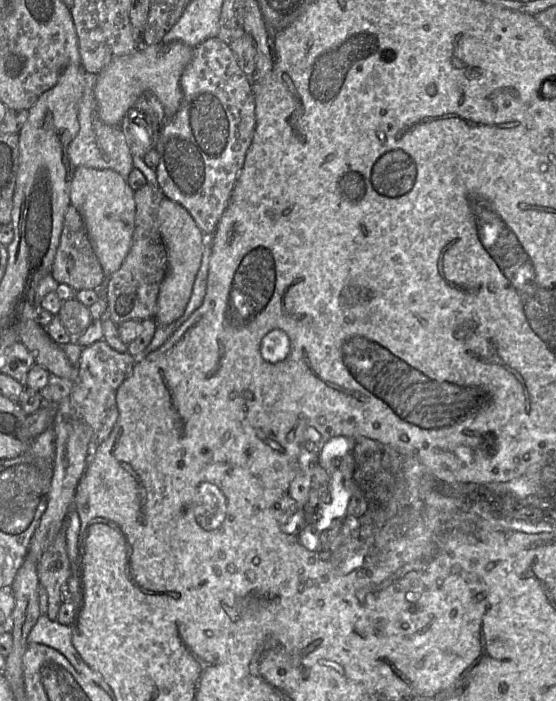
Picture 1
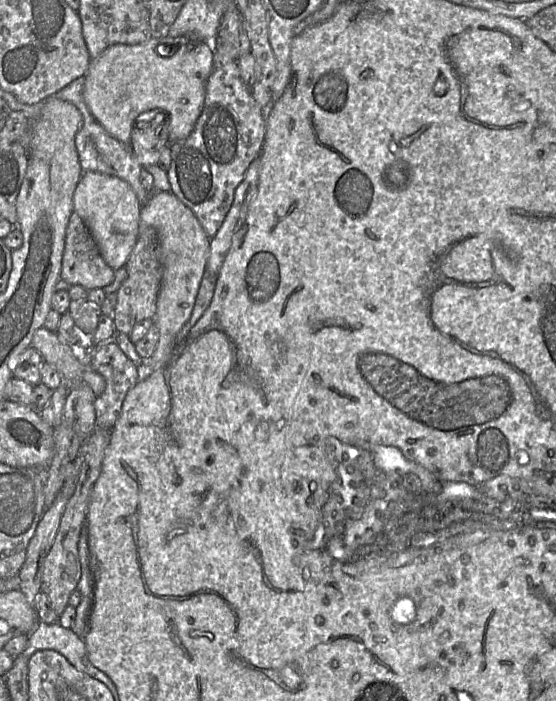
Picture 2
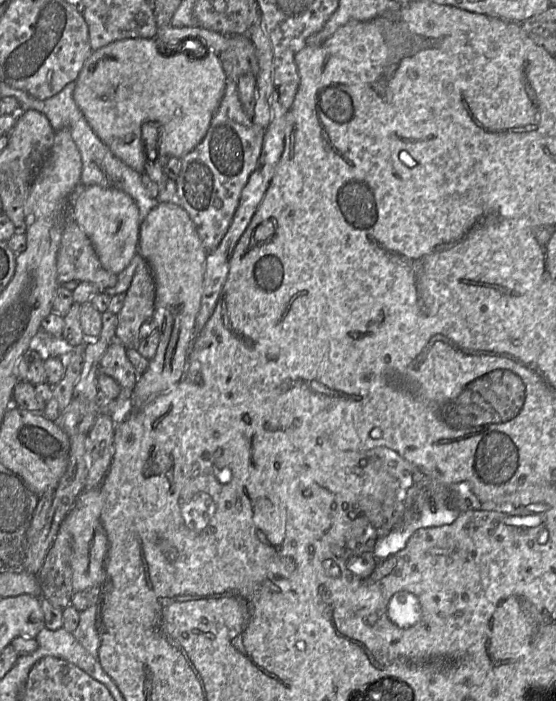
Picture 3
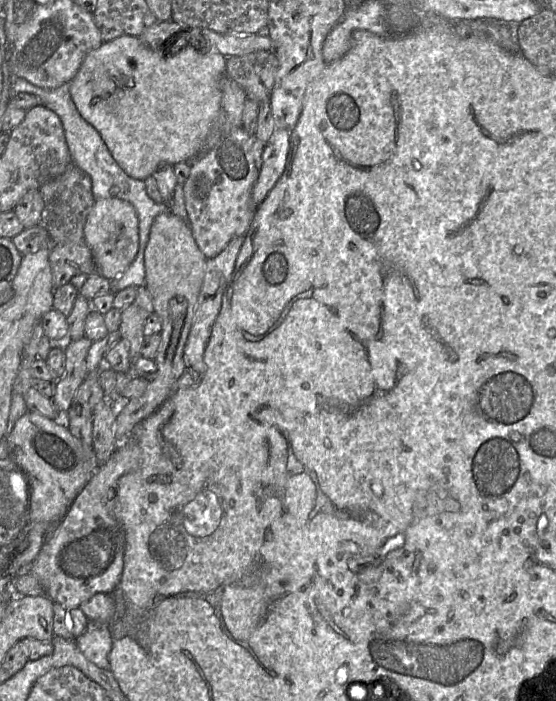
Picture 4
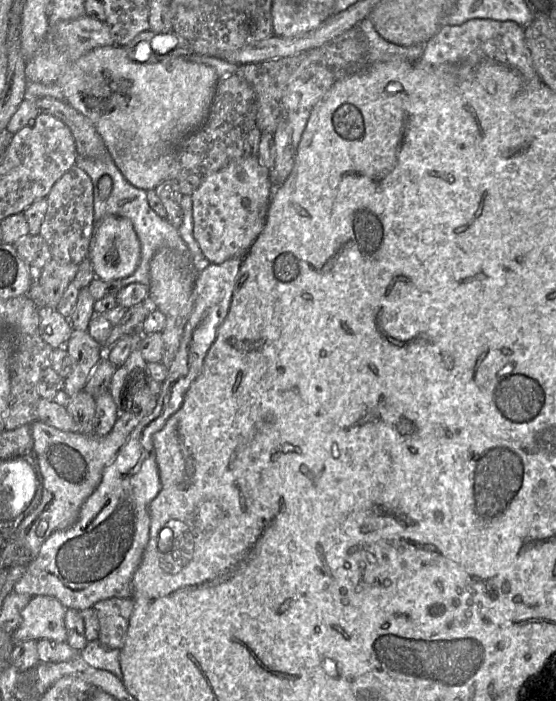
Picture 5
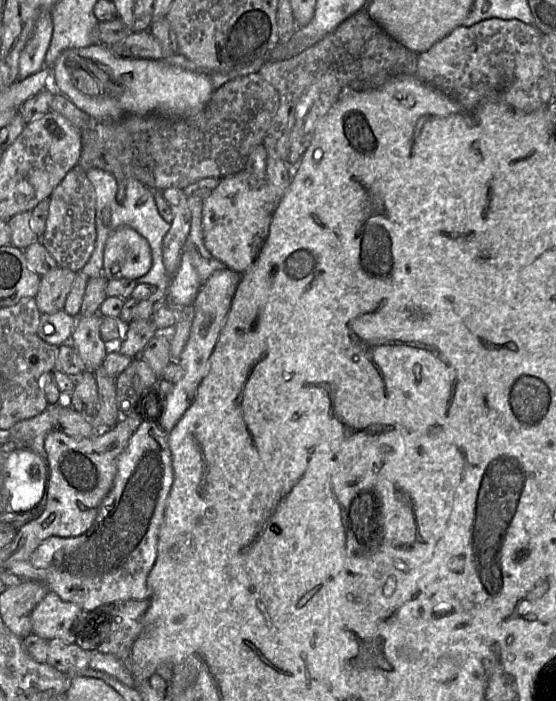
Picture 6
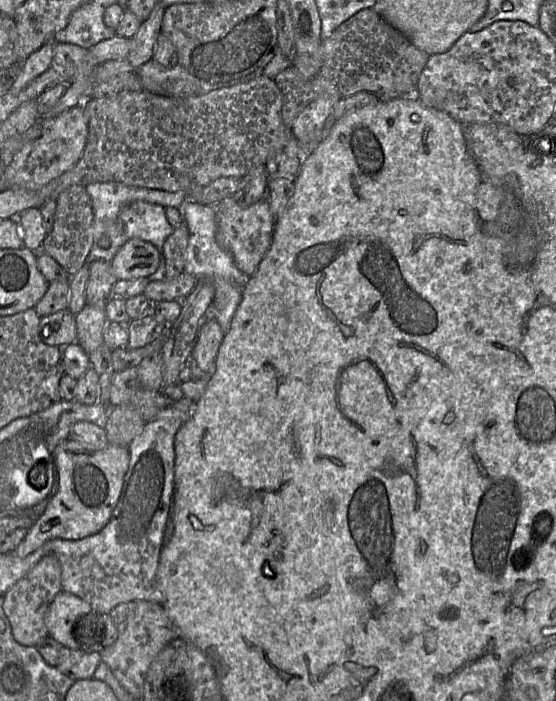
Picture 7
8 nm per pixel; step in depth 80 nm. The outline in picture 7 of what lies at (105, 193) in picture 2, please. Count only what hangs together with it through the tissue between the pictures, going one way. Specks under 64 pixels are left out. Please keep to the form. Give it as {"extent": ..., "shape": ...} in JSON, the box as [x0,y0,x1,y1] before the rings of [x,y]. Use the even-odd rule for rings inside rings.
{"extent":[110,238,160,280],"shape":[[[132,238],[120,247],[110,263],[118,280],[146,278],[159,267],[160,255],[150,242]]]}

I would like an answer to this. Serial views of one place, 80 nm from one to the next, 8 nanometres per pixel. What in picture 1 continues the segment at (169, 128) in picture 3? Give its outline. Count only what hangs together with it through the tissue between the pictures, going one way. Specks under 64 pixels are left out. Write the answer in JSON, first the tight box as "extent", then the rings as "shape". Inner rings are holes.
{"extent":[93,42,193,127],"shape":[[[161,42],[143,46],[132,54],[113,59],[97,74],[93,90],[101,121],[110,126],[120,127],[124,115],[146,91],[157,96],[164,107],[167,119],[172,118],[182,100],[180,78],[192,59],[193,49],[184,43]]]}

